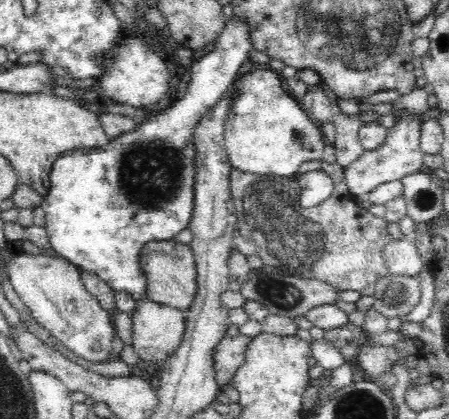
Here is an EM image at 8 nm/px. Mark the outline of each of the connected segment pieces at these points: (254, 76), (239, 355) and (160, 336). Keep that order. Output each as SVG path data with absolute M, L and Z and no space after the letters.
M266 66L244 76L242 82L234 83L240 89L240 96L236 98L234 108L230 110L224 138L228 160L237 171L250 175L275 175L288 178L297 175L302 163L322 158L327 141L321 126L303 111L299 101L282 89L282 83L275 70Z
M229 336L220 340L215 348L215 379L221 388L229 385L236 371L244 364L249 336Z
M142 299L132 312L132 344L134 352L144 361L161 360L163 366L166 365L166 360L175 352L175 348L180 344L185 332L185 312L176 308L162 307L161 304L153 303L150 299Z

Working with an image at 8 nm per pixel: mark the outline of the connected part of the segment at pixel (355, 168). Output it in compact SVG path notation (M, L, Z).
M406 115L397 121L389 121L384 142L372 151L364 151L353 163L345 167L345 182L348 191L364 202L376 188L393 181L401 181L423 170L424 151L420 148L421 123L418 117Z

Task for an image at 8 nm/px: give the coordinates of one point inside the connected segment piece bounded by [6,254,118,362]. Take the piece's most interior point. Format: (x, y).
(51, 288)

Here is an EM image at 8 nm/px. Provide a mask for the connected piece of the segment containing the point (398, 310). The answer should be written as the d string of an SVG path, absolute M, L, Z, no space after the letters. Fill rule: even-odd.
M389 273L378 279L373 295L374 307L387 319L402 318L420 302L420 284L415 277Z

